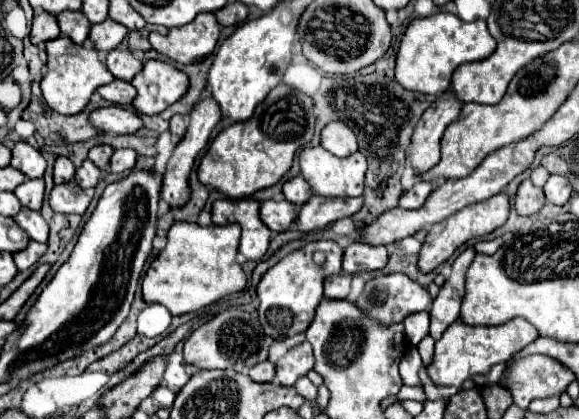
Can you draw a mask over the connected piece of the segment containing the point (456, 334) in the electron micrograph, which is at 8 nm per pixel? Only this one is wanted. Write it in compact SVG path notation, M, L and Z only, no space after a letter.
M514 318L506 324L490 326L490 328L466 326L460 320L456 320L452 326L446 328L442 338L436 342L434 358L432 358L432 364L426 366L426 372L436 386L460 388L464 380L476 374L488 374L494 364L506 362L508 358L512 358L512 354L516 354L518 350L522 350L528 342L536 338L538 338L536 328L528 324L524 318Z

